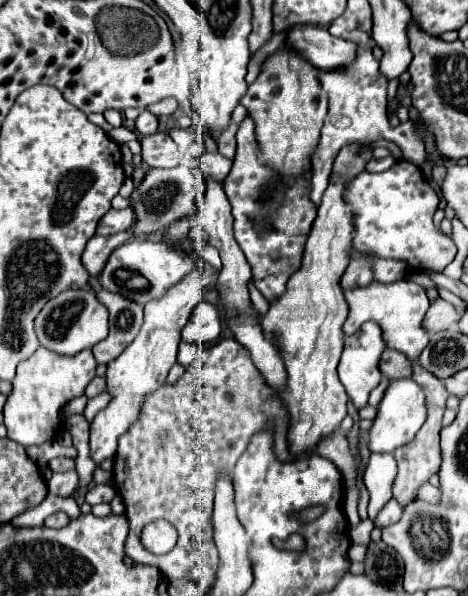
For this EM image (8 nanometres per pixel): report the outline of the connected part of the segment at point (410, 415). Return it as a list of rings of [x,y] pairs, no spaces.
[[[391,380],[389,388],[383,394],[383,400],[377,408],[377,416],[369,430],[369,450],[373,454],[387,454],[395,452],[399,446],[413,440],[421,424],[425,422],[425,394],[421,392],[419,384],[409,380]]]

